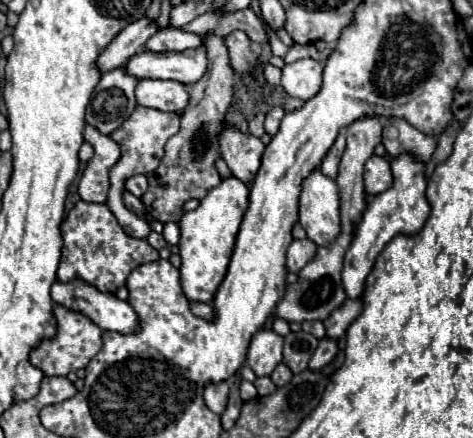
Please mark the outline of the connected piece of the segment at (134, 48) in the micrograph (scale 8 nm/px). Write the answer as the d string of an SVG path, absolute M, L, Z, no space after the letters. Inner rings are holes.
M141 18L137 22L127 24L111 42L109 46L99 54L97 58L97 68L101 74L123 66L123 62L127 62L127 58L131 58L131 54L137 54L139 50L143 50L147 38L151 38L157 32L155 22Z

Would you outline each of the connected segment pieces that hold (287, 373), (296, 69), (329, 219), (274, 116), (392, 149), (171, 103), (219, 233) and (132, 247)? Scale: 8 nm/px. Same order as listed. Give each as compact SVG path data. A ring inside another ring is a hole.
M281 362L281 364L277 364L277 366L275 366L275 370L271 372L271 380L273 380L273 384L275 384L275 386L283 386L283 384L287 384L287 382L291 380L291 376L293 376L293 374L291 374L291 370L289 370L283 362Z
M303 58L303 60L297 60L283 68L281 84L289 96L309 100L321 88L321 72L323 72L321 62Z
M315 170L305 182L299 202L299 224L307 232L307 238L313 240L317 246L325 248L341 234L341 214L339 214L339 188L337 184L323 176L319 170Z
M273 108L273 110L267 112L267 118L265 118L265 132L267 132L269 136L275 136L275 134L277 134L283 114L285 114L283 108Z
M393 118L391 122L397 128L397 136L393 140L383 138L383 146L387 148L387 154L395 158L403 152L411 152L415 158L427 162L435 150L435 140L431 136L419 132L405 118Z
M139 80L135 96L141 106L177 114L181 114L189 102L187 86L175 80Z
M227 178L219 186L211 188L209 194L201 200L199 208L193 212L185 212L179 228L179 256L181 256L181 286L189 302L205 302L213 304L215 292L227 274L227 266L235 248L235 238L243 216L249 206L249 188L237 180Z
M77 202L75 208L63 220L61 234L63 234L63 248L57 272L59 282L81 278L103 292L115 292L119 286L125 284L127 276L137 266L159 260L159 252L147 240L131 238L123 232L123 228L119 226L119 222L105 204Z

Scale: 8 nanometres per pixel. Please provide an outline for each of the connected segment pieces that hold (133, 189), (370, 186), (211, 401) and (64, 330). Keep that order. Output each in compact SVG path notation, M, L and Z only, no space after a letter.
M131 176L131 178L127 178L125 188L127 188L131 194L135 194L137 198L141 198L143 192L147 190L147 178L145 178L145 176Z
M371 156L365 164L365 192L375 196L387 190L393 182L391 178L391 164L383 156Z
M225 382L207 384L203 398L205 398L205 404L209 410L213 410L215 414L223 414L225 406L227 406L227 384Z
M55 306L53 314L57 318L57 336L51 340L51 344L49 340L43 340L43 344L31 352L31 364L49 376L67 376L69 372L85 368L89 360L101 350L101 328L95 326L87 316L71 312L63 306Z

